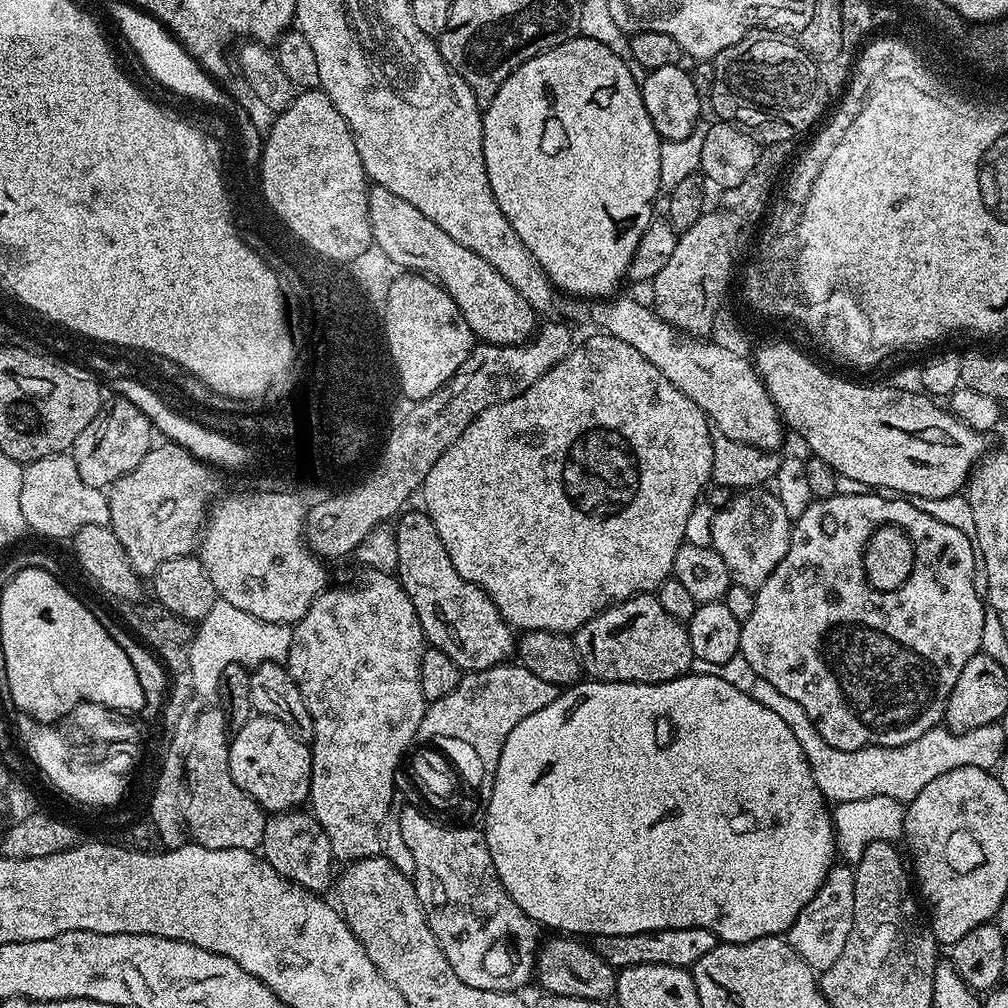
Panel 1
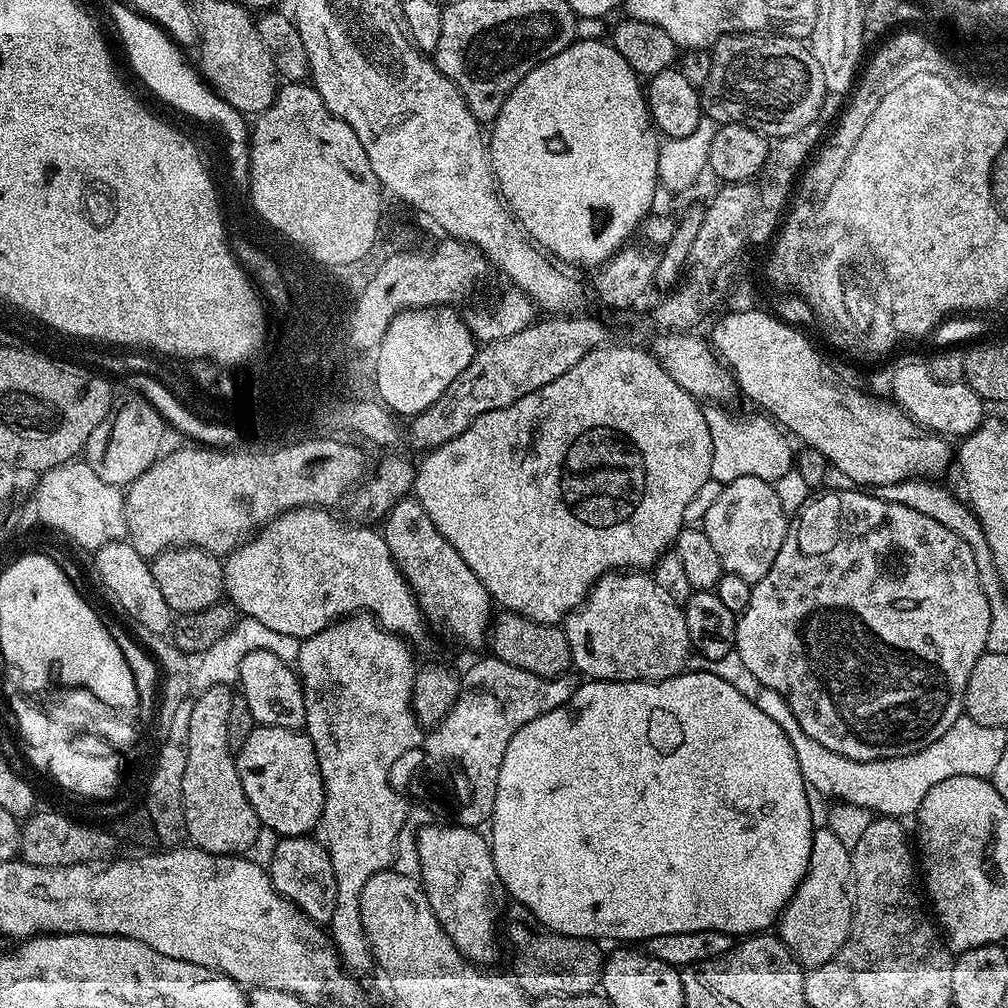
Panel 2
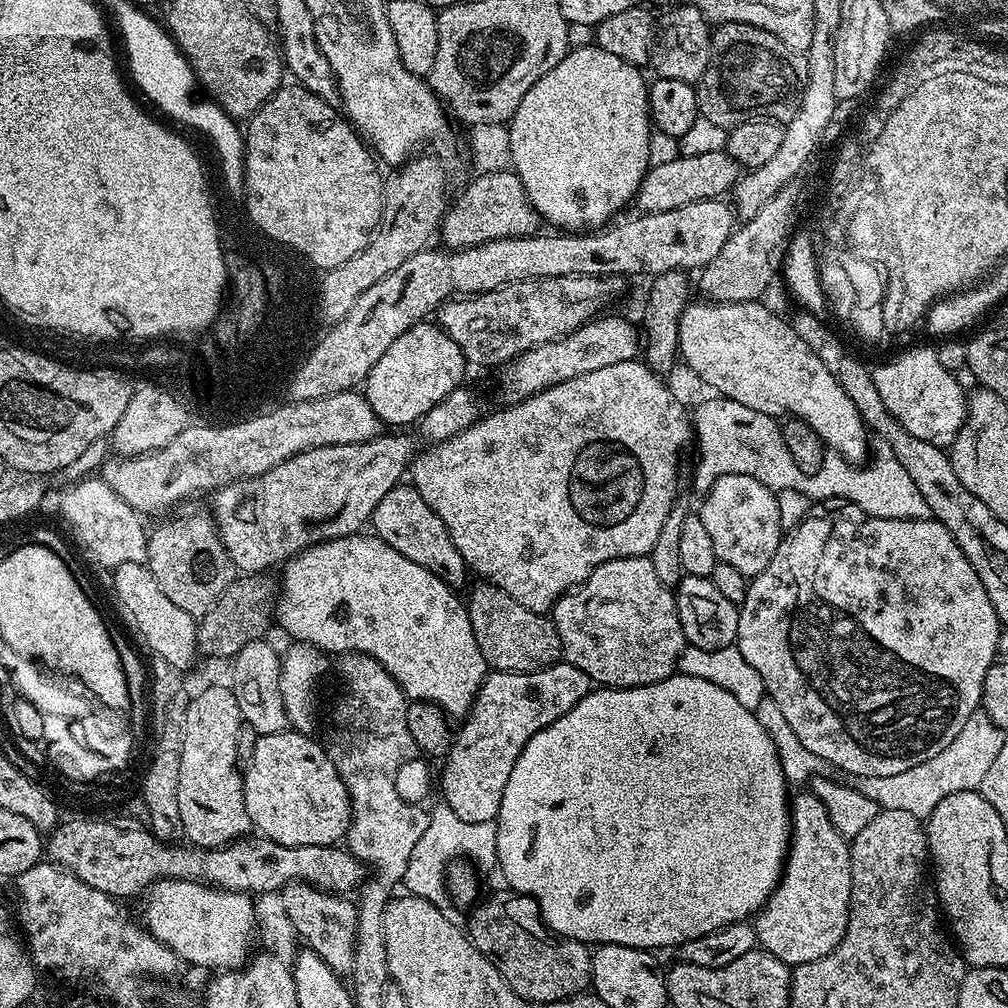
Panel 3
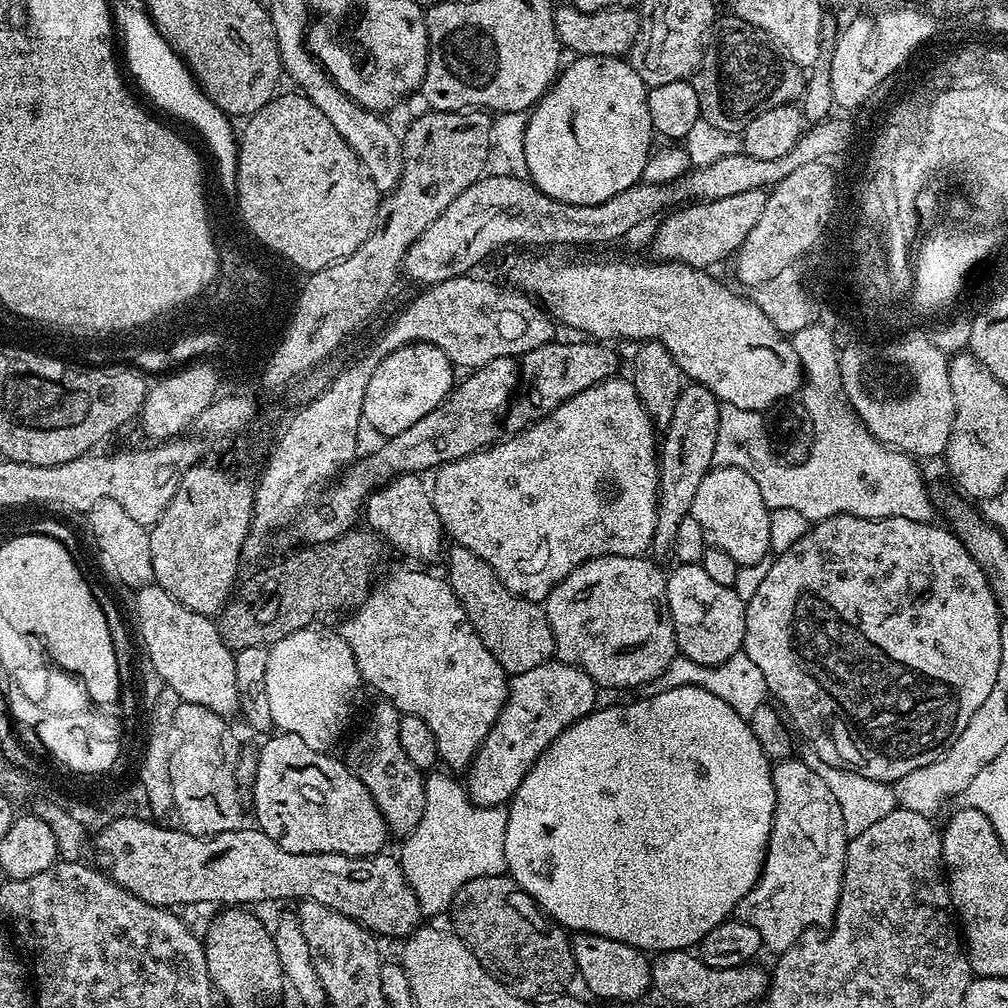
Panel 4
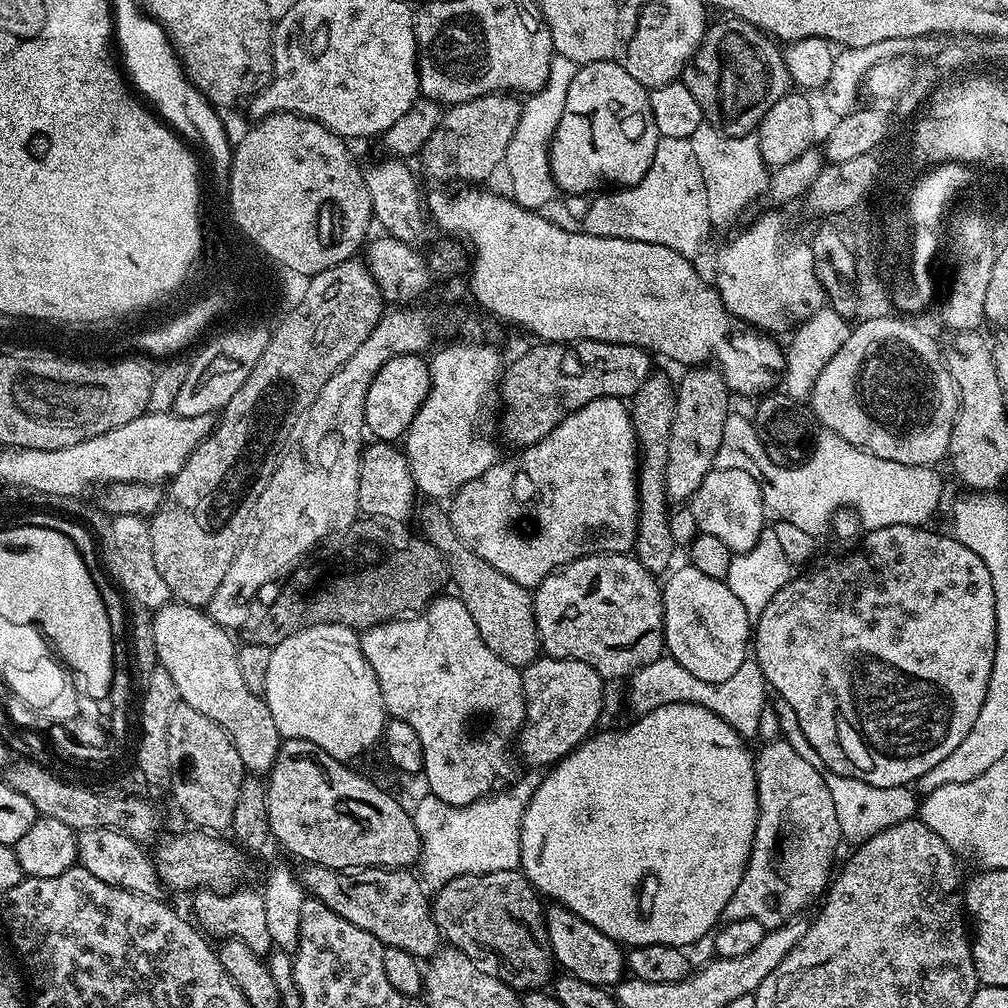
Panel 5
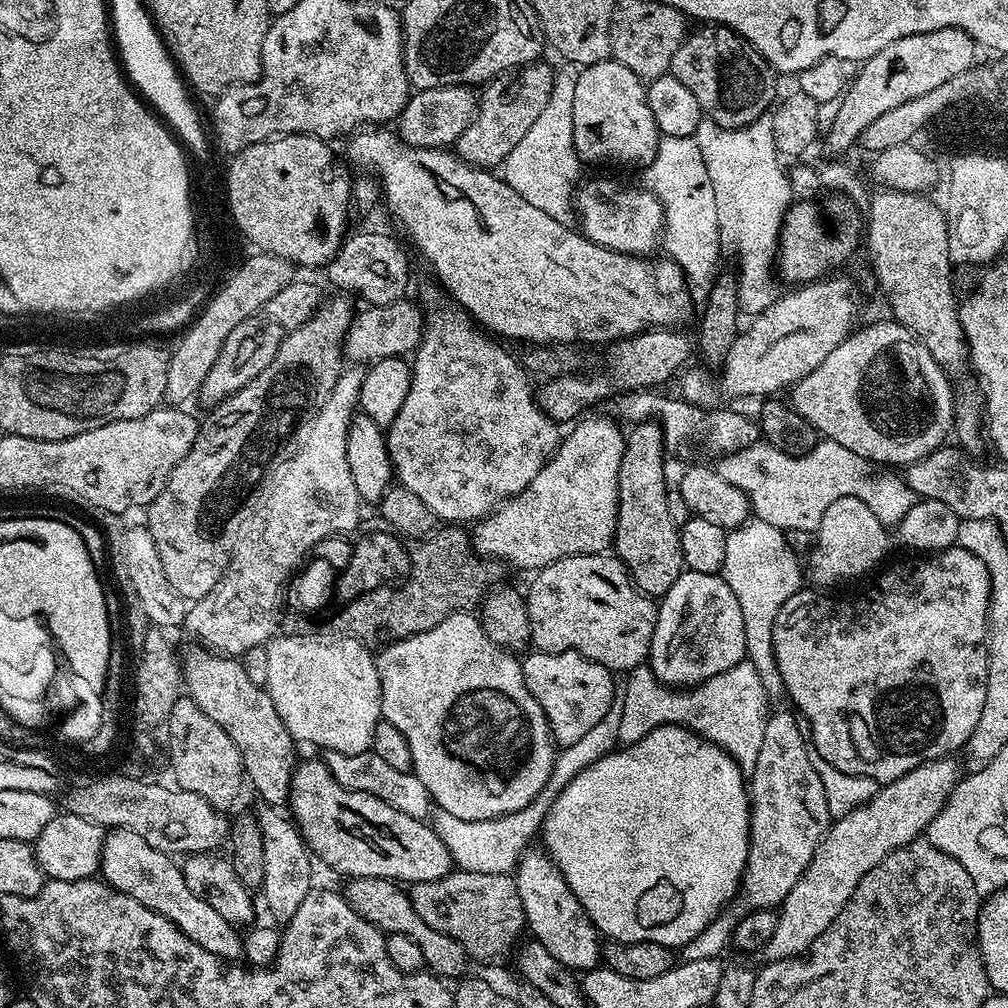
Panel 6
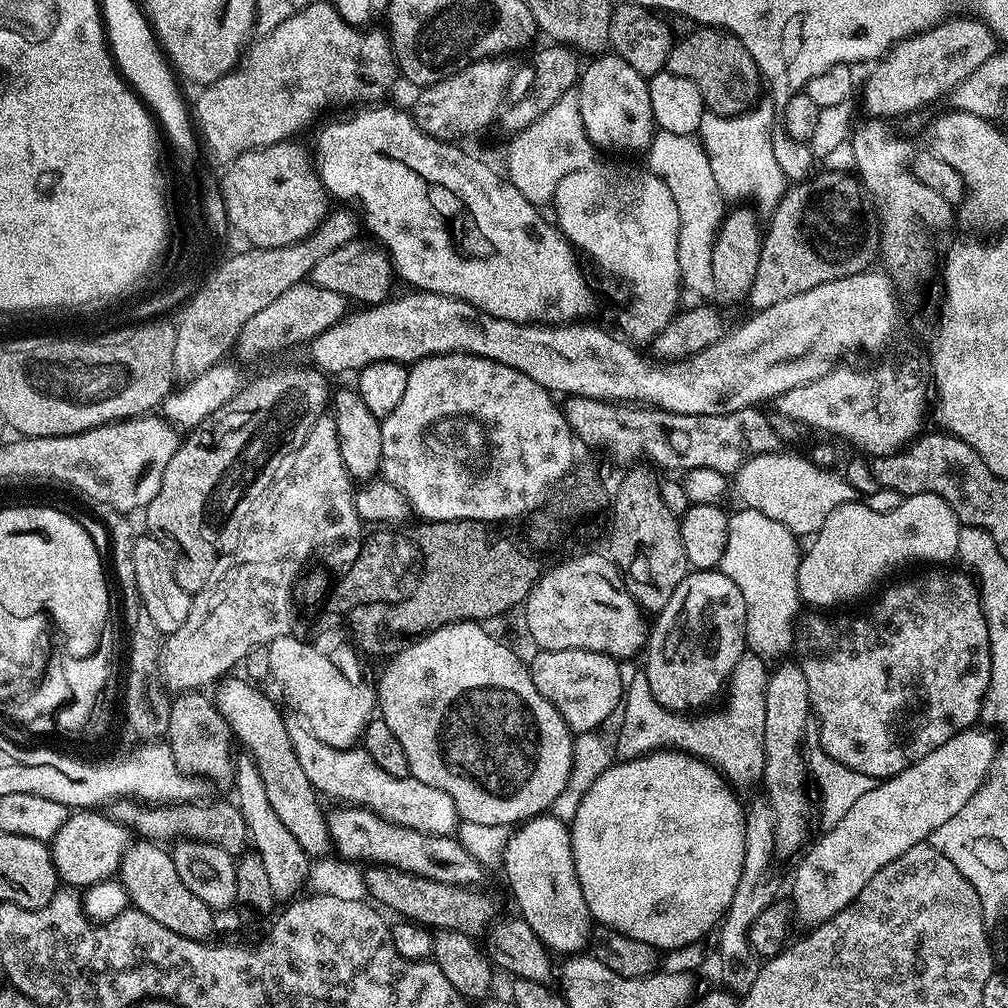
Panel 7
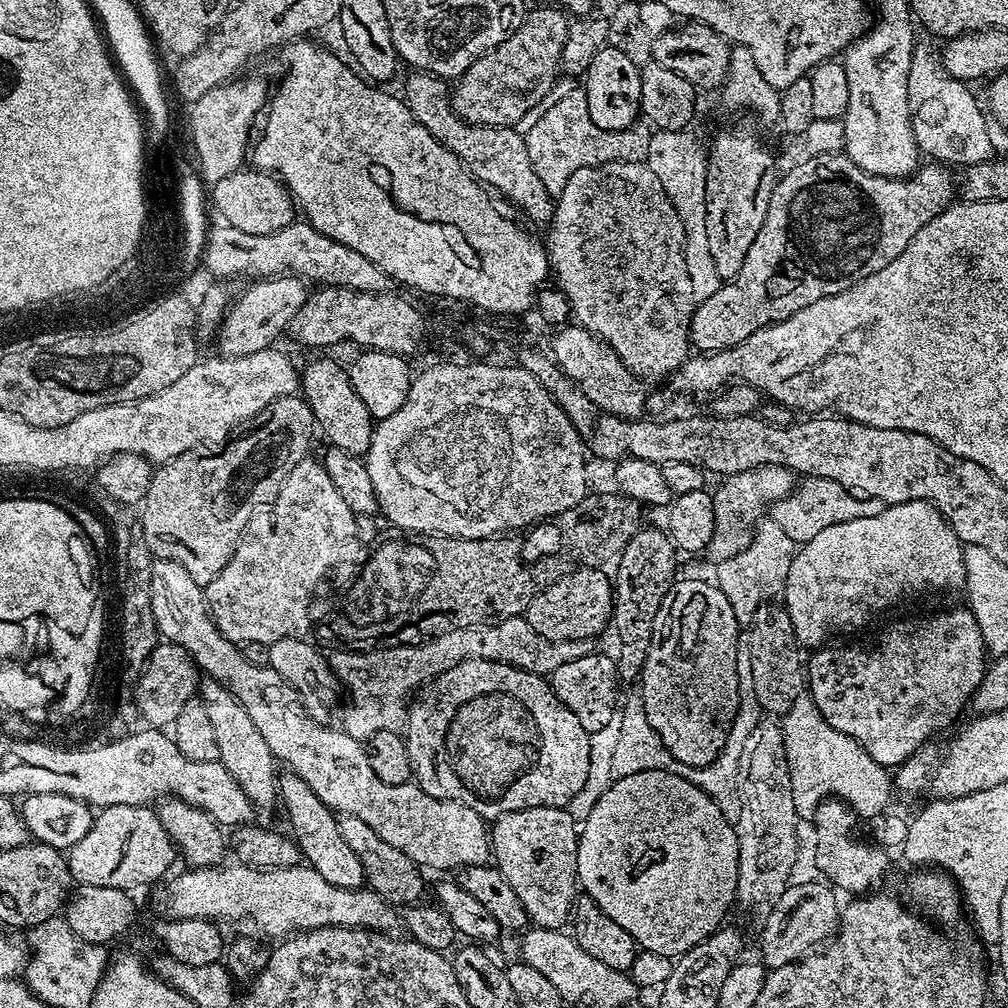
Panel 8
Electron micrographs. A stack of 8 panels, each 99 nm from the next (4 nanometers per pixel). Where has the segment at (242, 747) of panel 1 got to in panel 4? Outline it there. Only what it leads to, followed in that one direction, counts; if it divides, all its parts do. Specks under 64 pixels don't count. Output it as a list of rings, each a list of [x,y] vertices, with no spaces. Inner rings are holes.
[[[277,731],[276,736],[269,735],[265,744],[259,745],[260,757],[258,758],[258,778],[254,781],[254,798],[252,799],[251,811],[256,812],[255,823],[260,831],[267,834],[274,842],[278,842],[278,846],[282,846],[282,850],[290,850],[294,854],[342,854],[343,856],[379,856],[385,851],[384,843],[390,837],[390,829],[388,823],[384,820],[383,814],[378,810],[378,806],[374,802],[374,798],[370,798],[370,790],[366,790],[366,786],[362,786],[362,782],[353,774],[352,769],[348,767],[343,759],[335,760],[334,755],[328,752],[319,752],[313,747],[306,746],[297,734],[283,731]]]

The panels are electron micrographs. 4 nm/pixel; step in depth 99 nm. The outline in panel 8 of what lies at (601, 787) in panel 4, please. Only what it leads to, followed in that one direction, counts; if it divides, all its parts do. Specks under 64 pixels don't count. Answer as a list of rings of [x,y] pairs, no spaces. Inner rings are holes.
[[[663,768],[647,769],[645,772],[632,774],[630,777],[613,779],[612,784],[595,803],[590,816],[586,818],[578,832],[578,854],[576,855],[576,879],[583,895],[600,907],[606,918],[614,918],[622,930],[626,930],[643,951],[653,952],[679,958],[708,939],[717,928],[725,923],[724,915],[728,907],[738,900],[738,868],[740,866],[740,850],[738,838],[731,819],[724,817],[724,812],[715,804],[717,802],[691,779],[684,776],[675,776],[671,770]]]

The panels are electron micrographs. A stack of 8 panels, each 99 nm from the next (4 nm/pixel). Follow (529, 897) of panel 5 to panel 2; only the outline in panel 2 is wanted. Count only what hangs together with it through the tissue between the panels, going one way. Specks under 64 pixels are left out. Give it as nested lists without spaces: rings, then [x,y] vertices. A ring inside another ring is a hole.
[[[512,924],[508,928],[508,944],[512,947],[511,975],[525,996],[587,996],[601,987],[600,975],[604,972],[606,956],[603,951],[600,953],[601,945],[597,941],[588,940],[585,936],[559,936],[557,932],[541,930],[529,924]]]

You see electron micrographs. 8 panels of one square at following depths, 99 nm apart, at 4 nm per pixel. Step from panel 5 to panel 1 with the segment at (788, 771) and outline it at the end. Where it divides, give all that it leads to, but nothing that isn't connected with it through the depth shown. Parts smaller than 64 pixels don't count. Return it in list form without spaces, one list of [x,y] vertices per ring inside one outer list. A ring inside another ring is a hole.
[[[843,862],[833,863],[818,894],[814,894],[814,898],[806,902],[802,914],[798,914],[796,921],[788,927],[786,933],[788,945],[817,973],[834,966],[838,954],[842,954],[842,950],[846,947],[846,938],[850,938],[850,930],[854,922],[853,886],[853,869]]]

